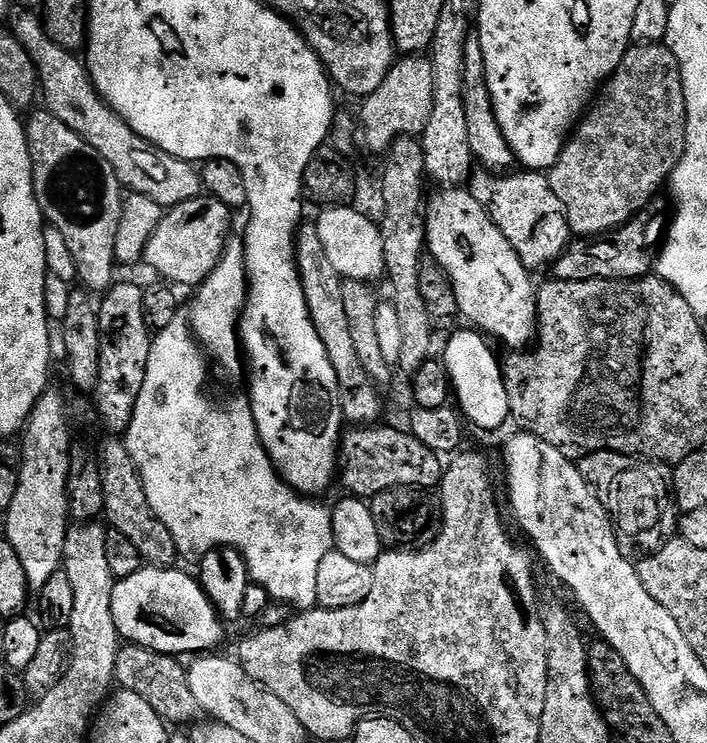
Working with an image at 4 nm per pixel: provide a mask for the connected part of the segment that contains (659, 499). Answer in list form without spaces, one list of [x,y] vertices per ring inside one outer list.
[[[591,452],[579,461],[578,467],[584,481],[603,502],[619,539],[625,545],[633,544],[641,548],[641,553],[649,554],[677,535],[678,509],[672,494],[670,472],[665,465],[617,452]]]

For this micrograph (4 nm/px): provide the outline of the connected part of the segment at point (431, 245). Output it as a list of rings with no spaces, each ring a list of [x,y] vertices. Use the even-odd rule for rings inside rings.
[[[448,186],[437,192],[440,193],[426,204],[426,252],[450,278],[454,298],[458,298],[460,316],[468,319],[473,329],[487,334],[493,341],[501,340],[508,350],[527,349],[538,336],[536,293],[534,283],[528,277],[531,276],[530,270],[518,258],[514,246],[502,238],[502,230],[494,226],[490,214],[472,197],[471,191],[460,186]]]

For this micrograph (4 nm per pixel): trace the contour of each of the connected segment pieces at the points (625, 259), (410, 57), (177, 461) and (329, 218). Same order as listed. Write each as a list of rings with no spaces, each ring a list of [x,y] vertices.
[[[645,210],[632,217],[627,224],[599,238],[576,238],[569,243],[566,251],[559,256],[550,272],[558,280],[642,280],[654,268],[653,257],[657,255],[666,232],[666,220],[653,210]]]
[[[408,54],[397,59],[386,74],[382,86],[374,94],[363,97],[358,124],[364,127],[358,140],[368,152],[387,153],[400,136],[416,136],[423,133],[426,122],[430,122],[430,110],[434,110],[434,66],[424,54]]]
[[[177,318],[174,322],[170,322],[170,326],[166,326],[162,331],[152,336],[150,358],[146,366],[146,382],[142,382],[142,394],[138,394],[138,402],[134,406],[134,418],[126,433],[128,453],[130,458],[134,458],[134,466],[140,471],[140,477],[146,490],[146,498],[150,502],[150,510],[154,510],[154,514],[158,514],[162,526],[166,526],[166,530],[170,530],[170,535],[176,543],[177,553],[181,557],[199,558],[205,556],[210,550],[222,546],[236,548],[242,554],[242,558],[246,558],[251,583],[265,588],[273,601],[283,601],[296,610],[317,607],[318,562],[322,562],[322,558],[326,558],[326,554],[334,551],[332,513],[327,507],[324,509],[320,502],[315,499],[301,496],[285,480],[280,479],[276,467],[272,464],[272,459],[268,457],[258,438],[258,426],[254,422],[252,406],[247,399],[232,400],[229,402],[228,408],[219,408],[218,405],[208,401],[208,396],[204,393],[204,383],[208,380],[207,363],[209,364],[209,361],[206,359],[196,337],[192,335],[192,329],[187,319]]]
[[[331,205],[321,209],[319,218],[315,219],[318,238],[321,239],[322,246],[325,247],[325,253],[329,257],[334,270],[337,270],[341,279],[362,281],[364,283],[377,283],[385,277],[385,256],[382,254],[382,236],[379,225],[373,222],[362,212],[352,208],[349,205]]]

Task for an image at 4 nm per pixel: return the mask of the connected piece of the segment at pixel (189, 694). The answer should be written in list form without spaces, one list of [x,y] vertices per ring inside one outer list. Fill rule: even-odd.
[[[140,645],[121,647],[115,660],[115,681],[123,690],[139,694],[154,708],[165,723],[174,725],[193,723],[201,715],[198,700],[189,686],[187,667],[175,657],[162,655]]]

